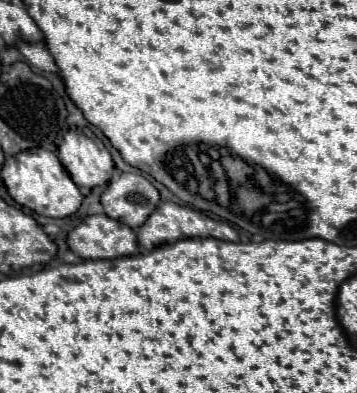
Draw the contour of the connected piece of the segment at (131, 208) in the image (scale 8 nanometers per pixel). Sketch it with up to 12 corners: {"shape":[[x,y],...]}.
{"shape":[[141,174],[107,184],[109,218],[137,230],[157,208],[159,190]]}

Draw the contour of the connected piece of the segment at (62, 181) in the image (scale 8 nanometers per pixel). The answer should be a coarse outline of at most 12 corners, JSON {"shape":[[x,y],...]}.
{"shape":[[45,148],[7,158],[9,196],[41,216],[67,218],[79,188]]}

